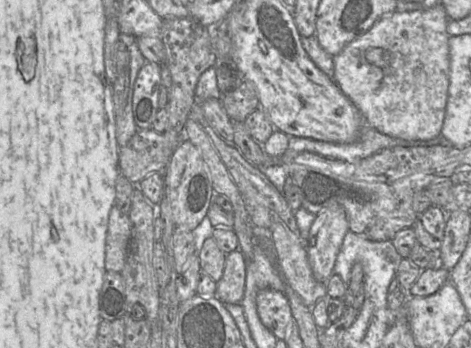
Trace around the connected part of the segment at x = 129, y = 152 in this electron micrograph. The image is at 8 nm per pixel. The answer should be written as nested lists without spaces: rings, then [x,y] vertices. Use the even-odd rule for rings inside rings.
[[[152,129],[137,130],[129,142],[119,148],[120,175],[137,185],[152,173],[162,173],[179,137],[159,134]]]

